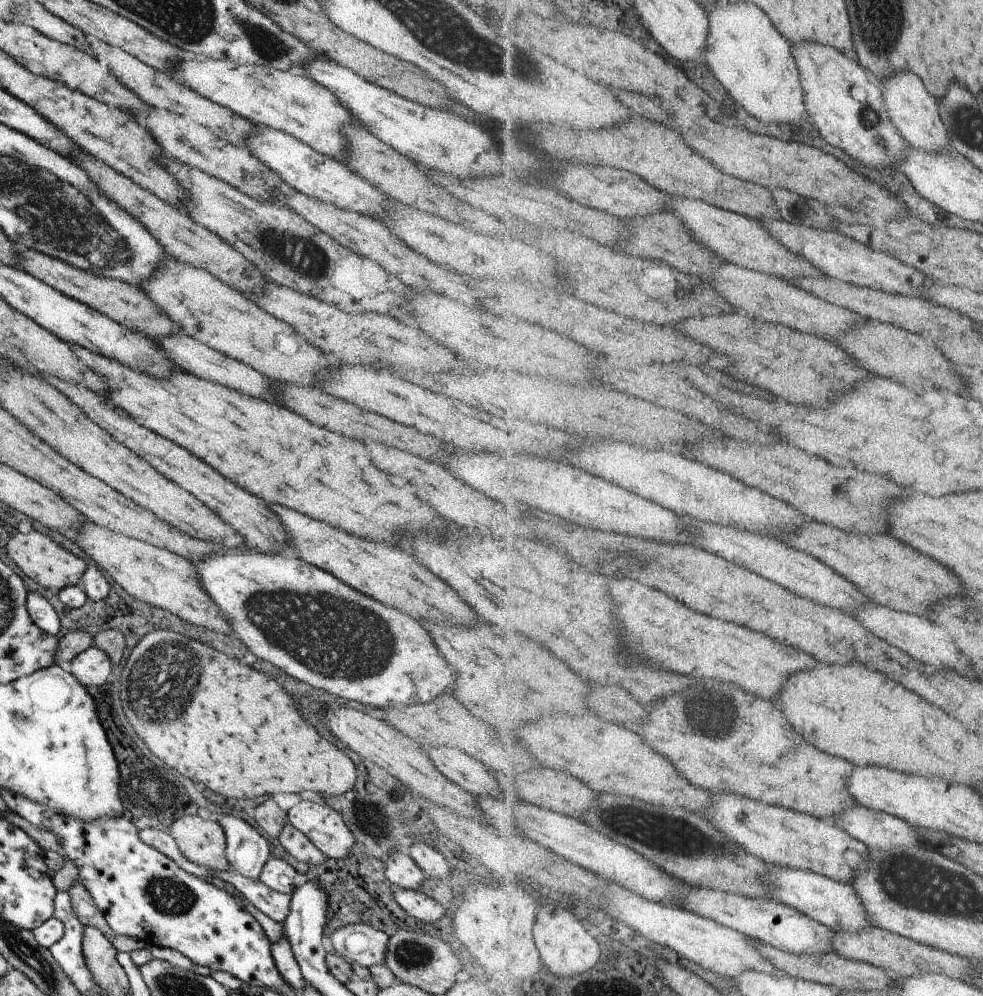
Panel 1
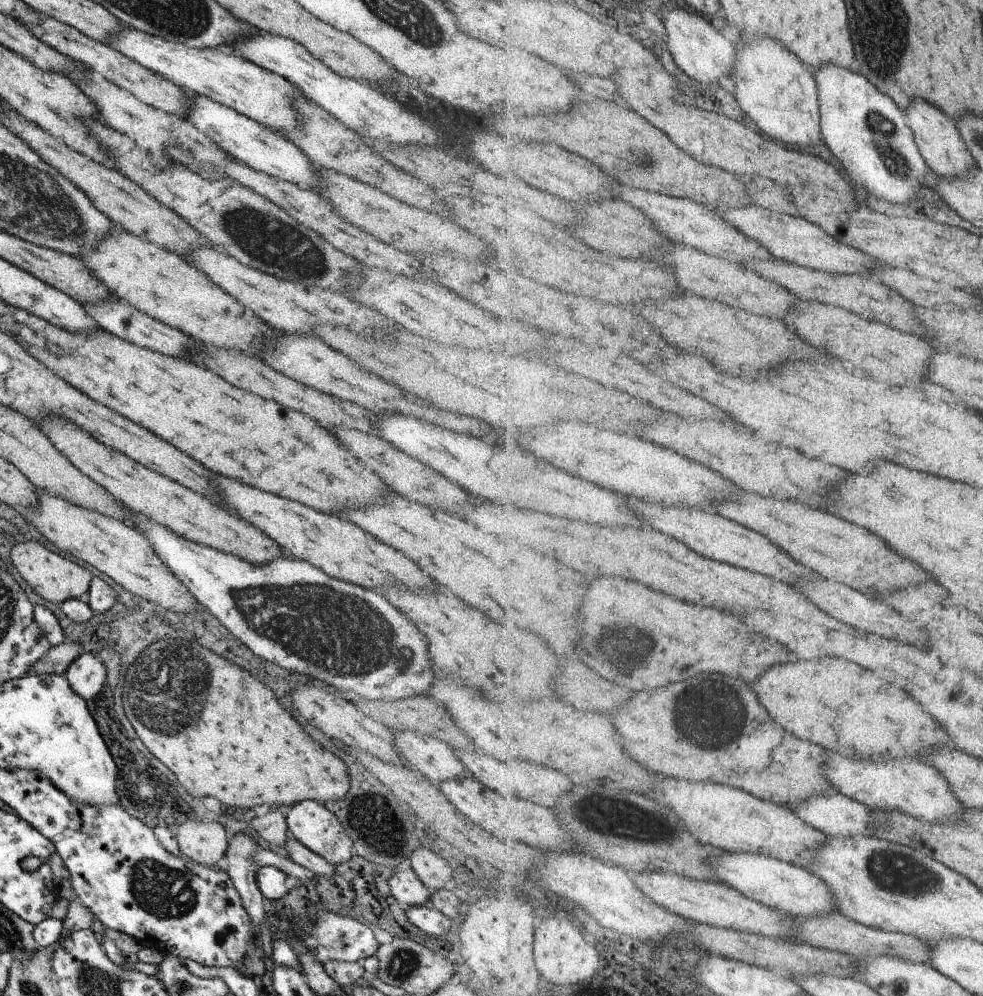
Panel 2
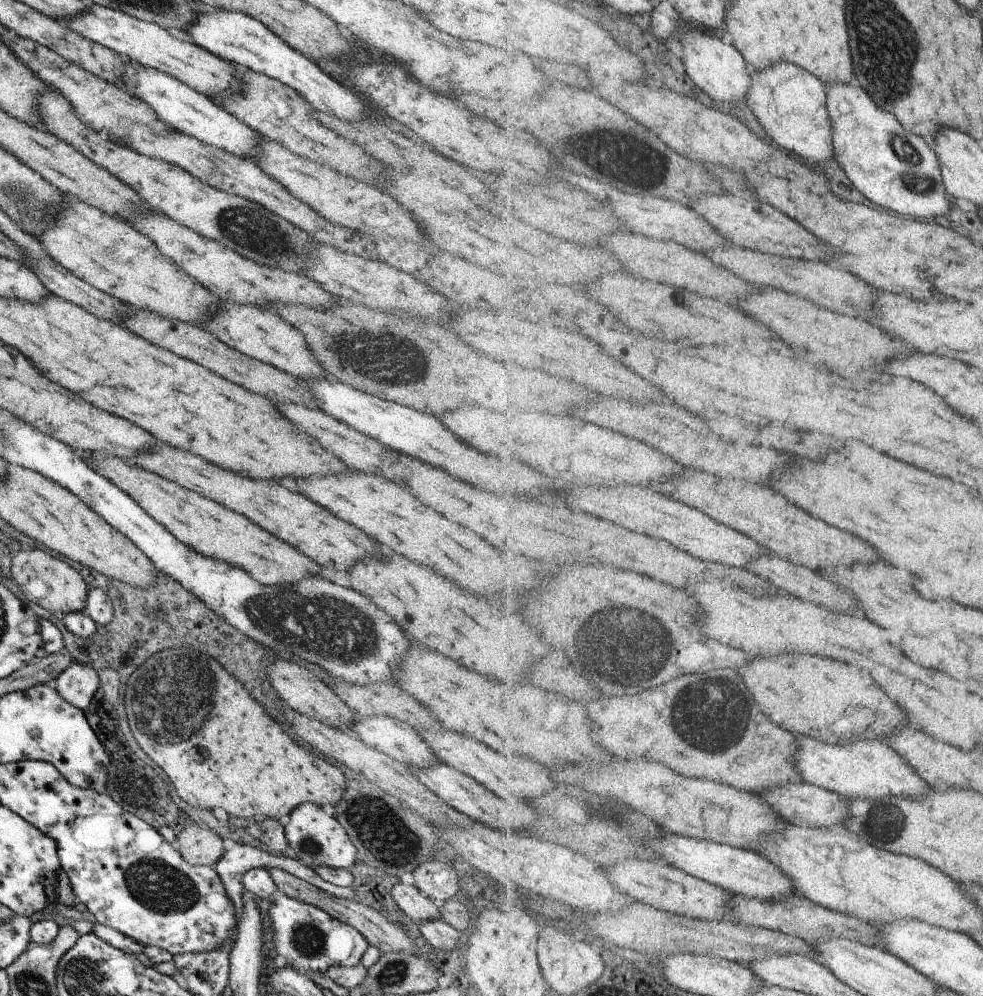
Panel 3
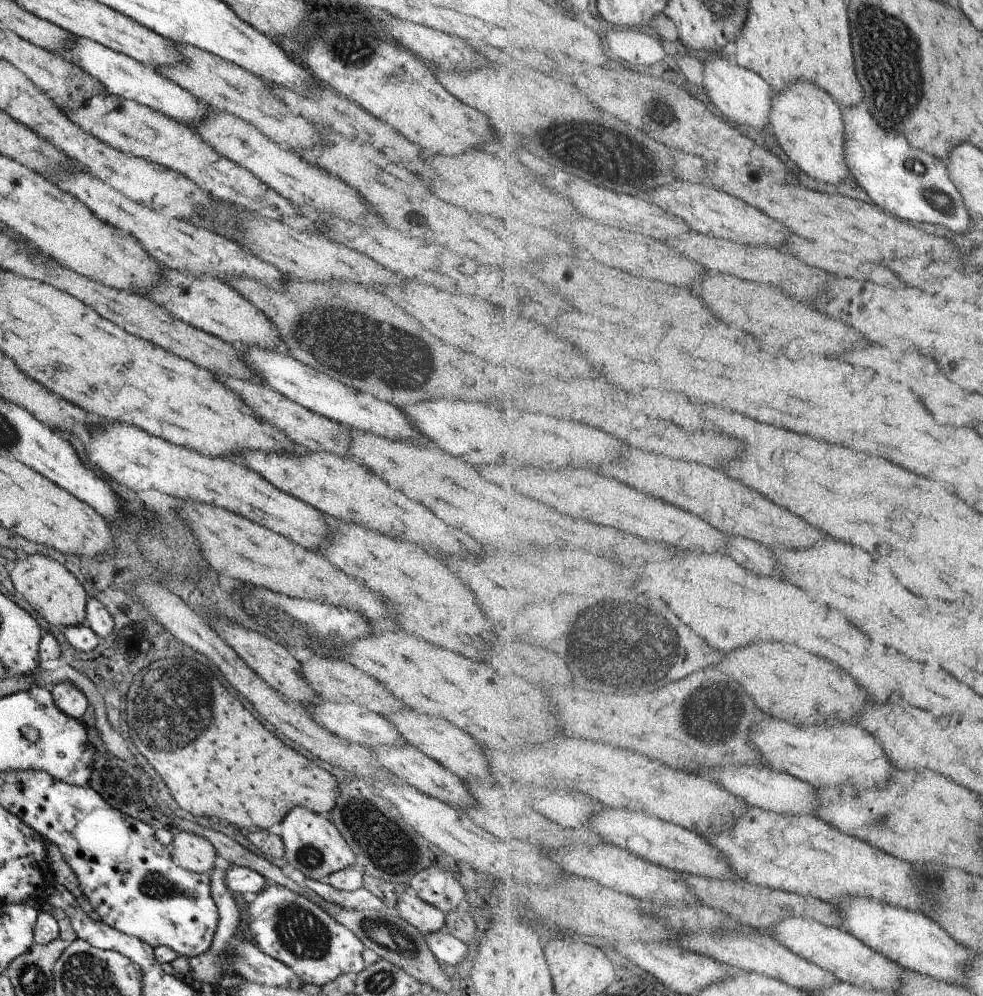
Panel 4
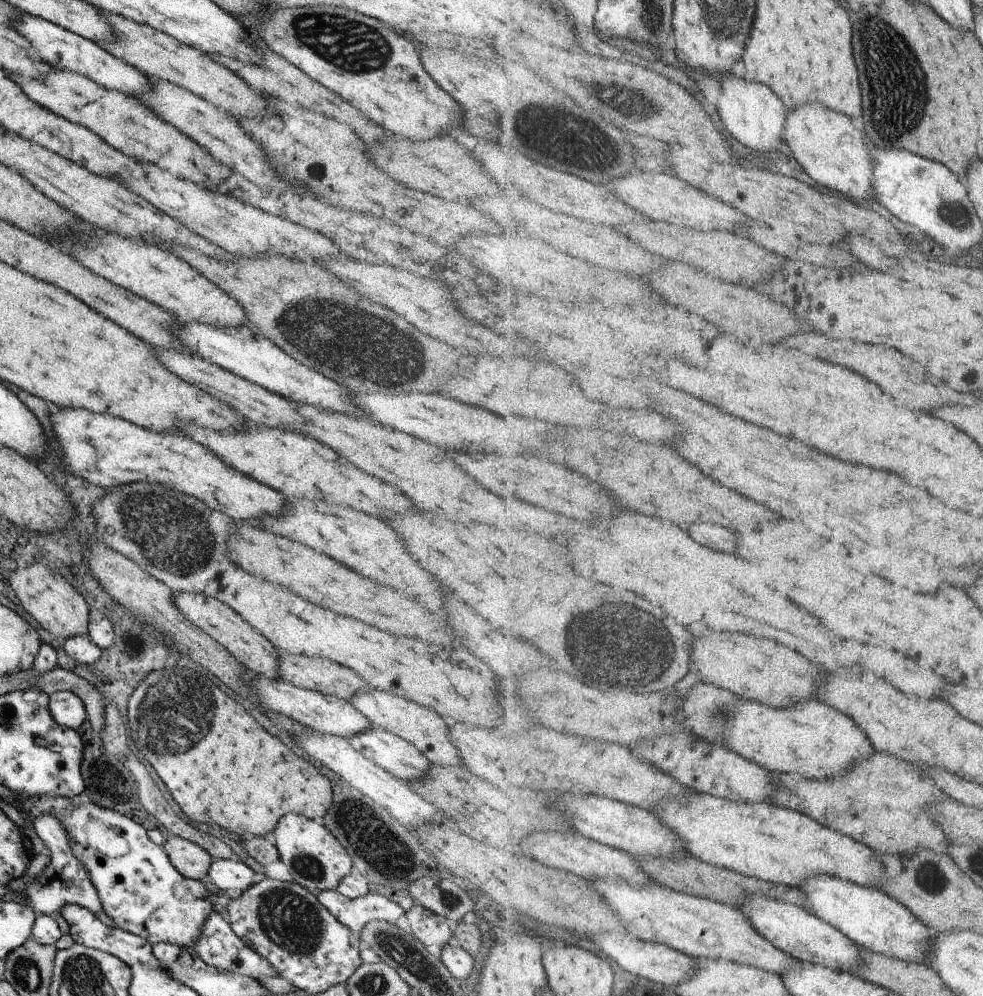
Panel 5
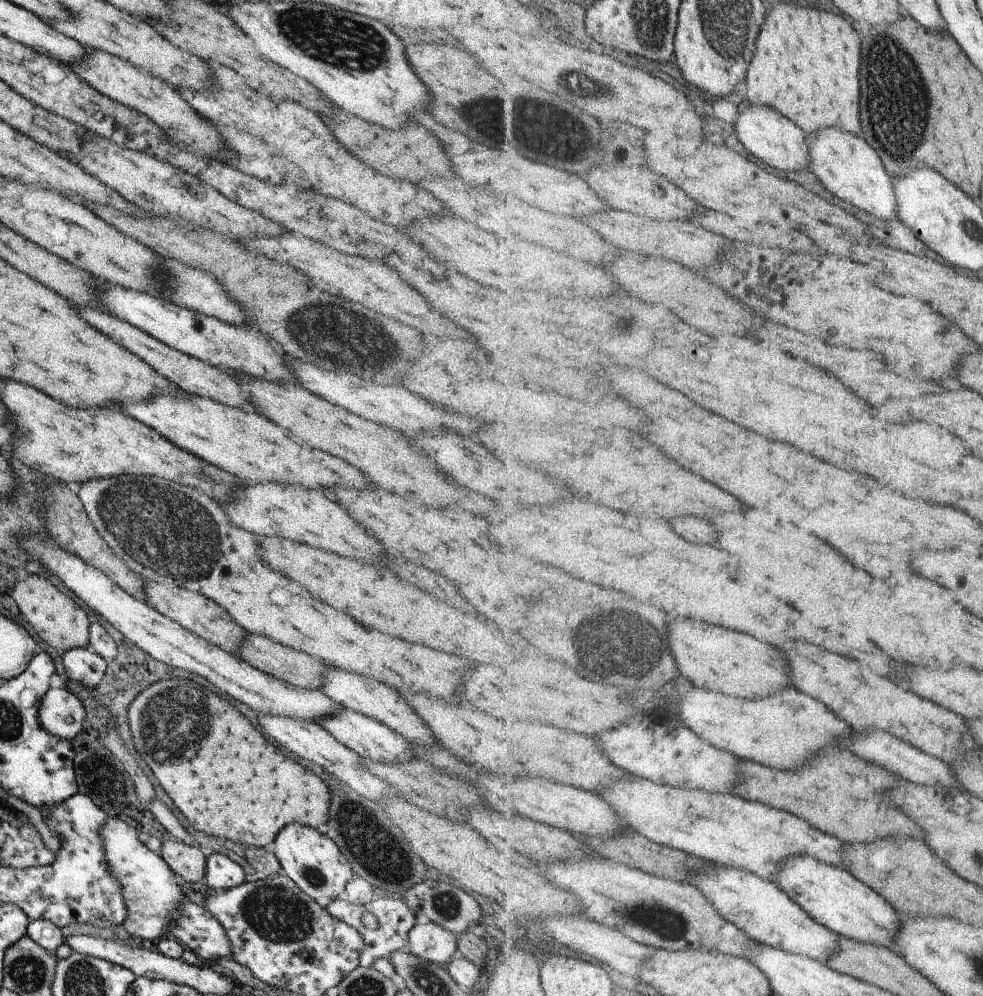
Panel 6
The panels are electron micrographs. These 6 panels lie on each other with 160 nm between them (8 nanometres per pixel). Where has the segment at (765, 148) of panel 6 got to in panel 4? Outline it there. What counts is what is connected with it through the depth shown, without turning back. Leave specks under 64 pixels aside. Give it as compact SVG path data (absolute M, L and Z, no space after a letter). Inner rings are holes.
M709 52L703 62L703 87L708 97L719 107L723 116L731 122L738 122L751 127L769 128L773 104L773 90L763 80L762 75L741 66L733 56L724 52Z

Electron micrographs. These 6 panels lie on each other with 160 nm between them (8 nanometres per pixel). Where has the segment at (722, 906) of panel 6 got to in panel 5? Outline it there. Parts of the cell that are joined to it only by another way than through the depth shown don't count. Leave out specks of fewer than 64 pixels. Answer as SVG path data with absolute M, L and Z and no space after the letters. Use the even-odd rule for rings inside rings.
M760 895L751 898L749 902L744 902L739 909L750 918L763 938L769 940L779 950L791 955L795 960L847 973L854 973L863 963L864 949L851 938L847 938L842 930L835 928L814 912L811 913L809 909Z

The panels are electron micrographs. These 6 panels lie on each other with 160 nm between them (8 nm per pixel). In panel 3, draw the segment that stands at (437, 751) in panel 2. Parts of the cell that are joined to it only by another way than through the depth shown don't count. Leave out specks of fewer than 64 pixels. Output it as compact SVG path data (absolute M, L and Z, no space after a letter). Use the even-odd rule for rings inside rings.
M383 715L357 717L357 720L351 722L351 734L361 739L371 748L377 749L379 752L406 766L427 769L431 764L437 765L440 762L433 754L430 746L421 740L422 736L410 725L389 717L384 717Z

